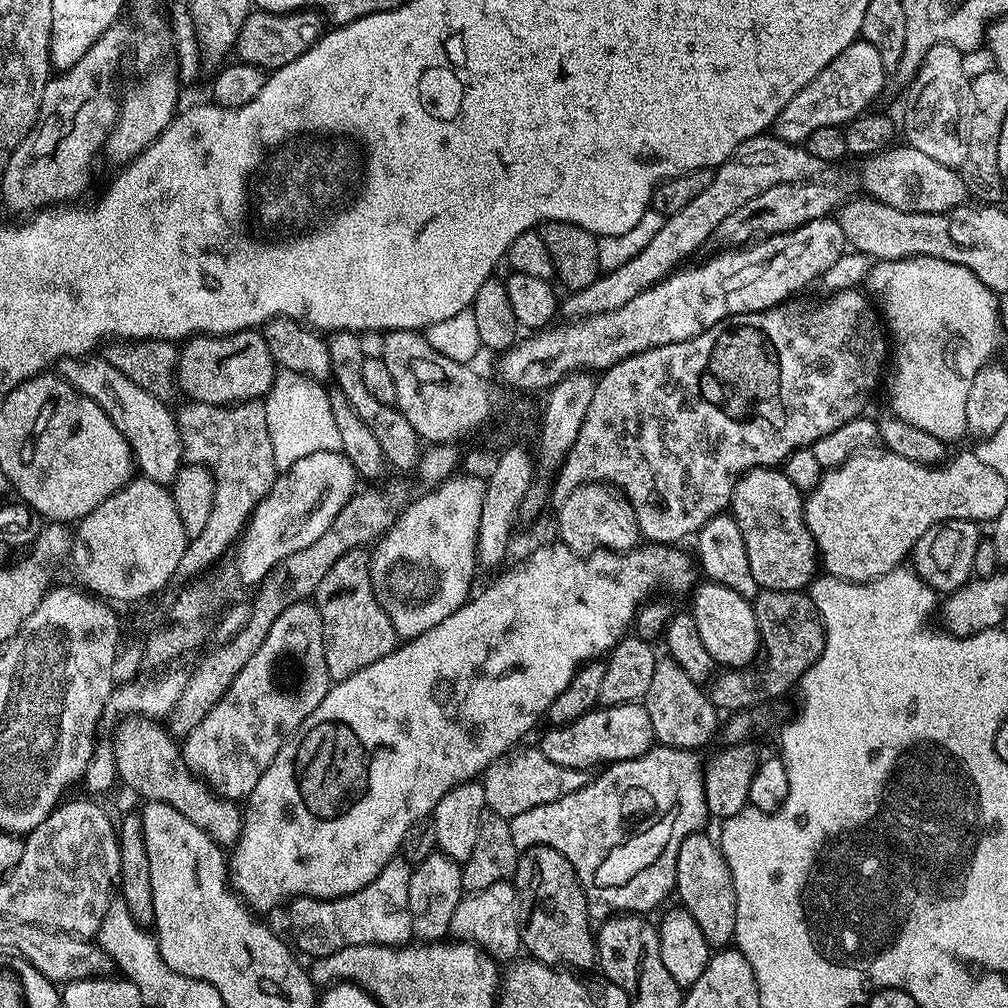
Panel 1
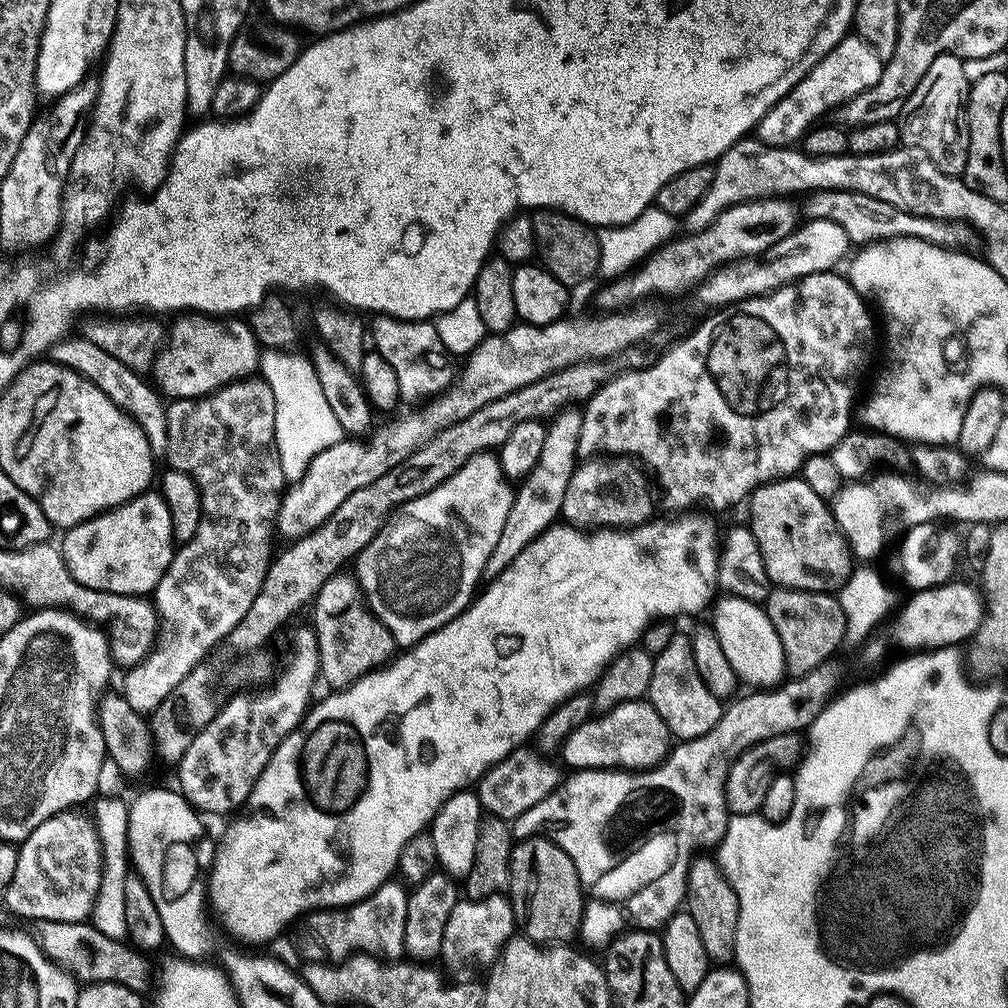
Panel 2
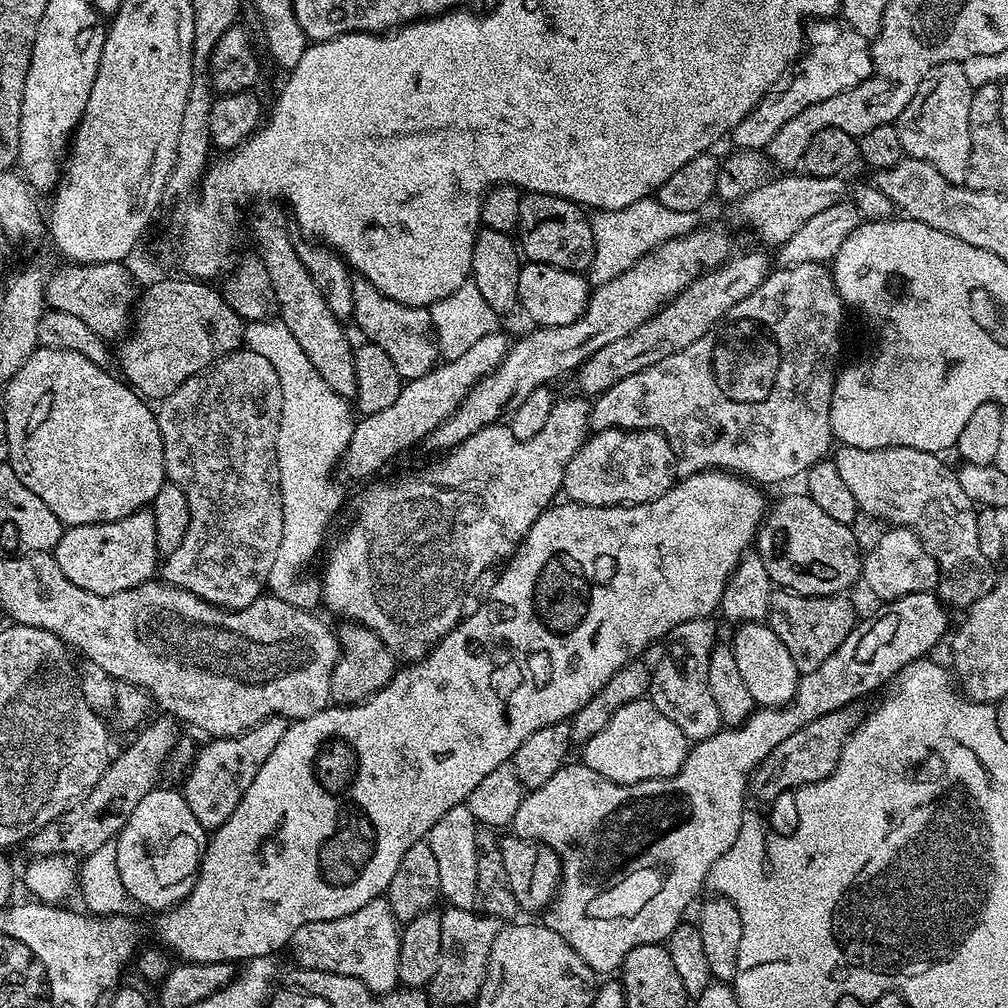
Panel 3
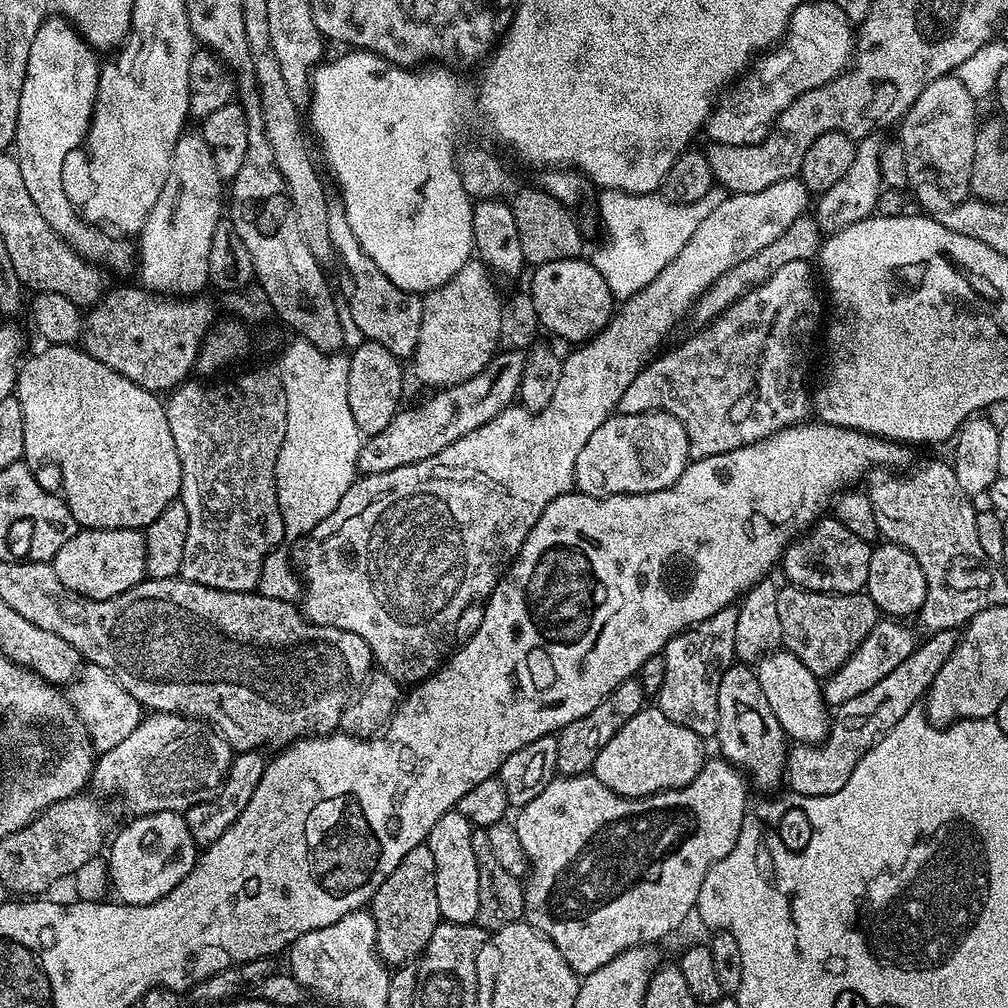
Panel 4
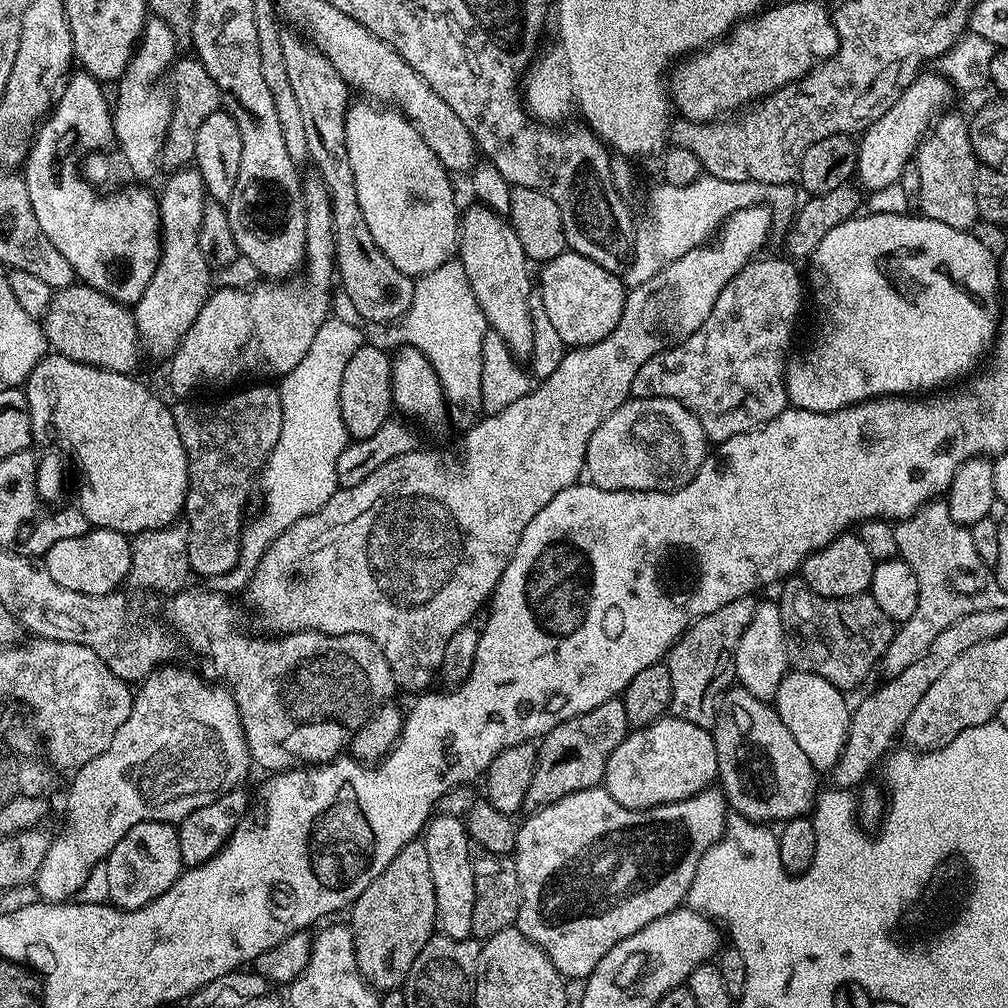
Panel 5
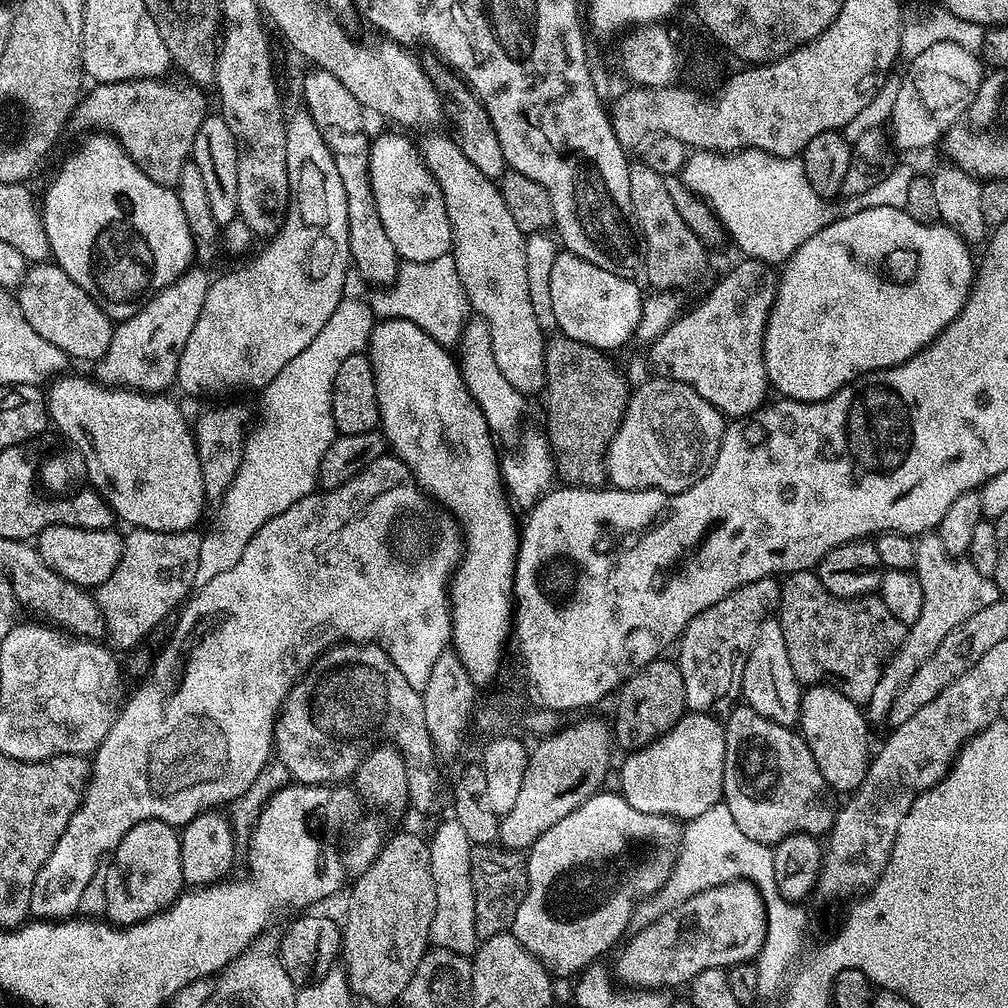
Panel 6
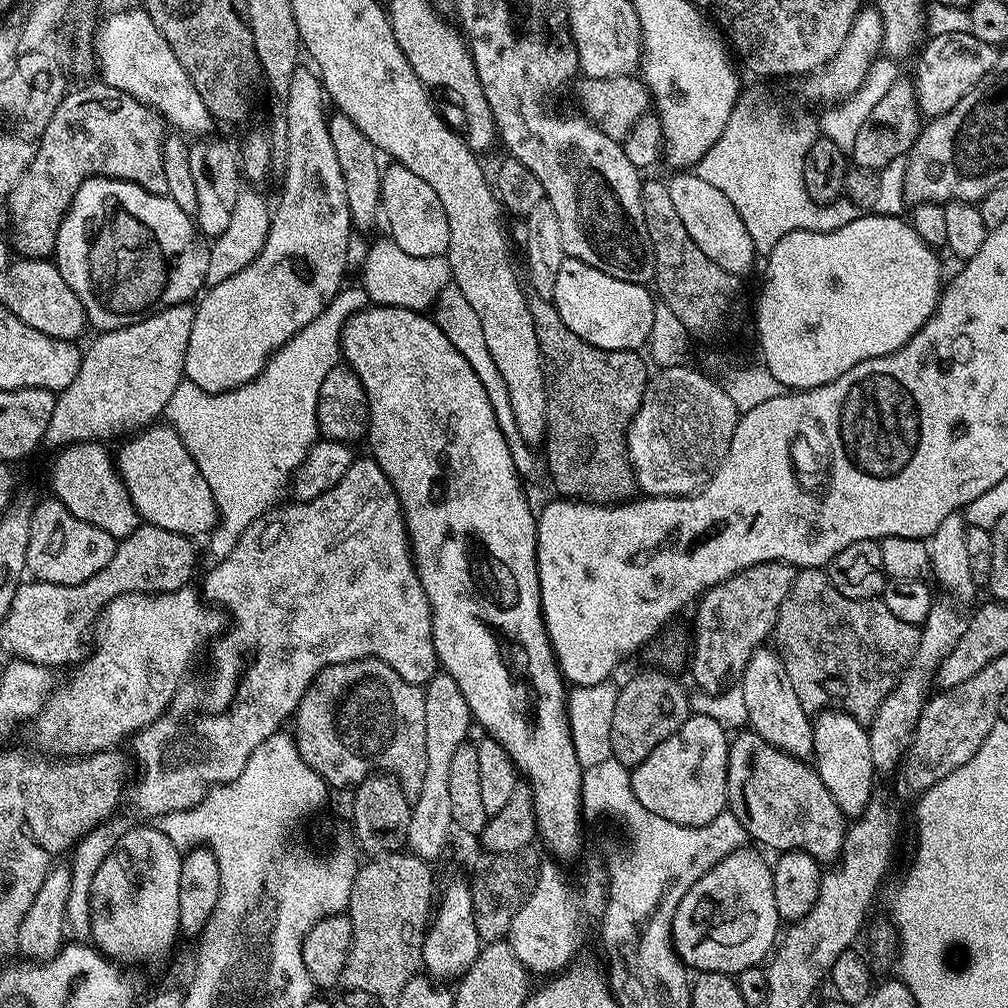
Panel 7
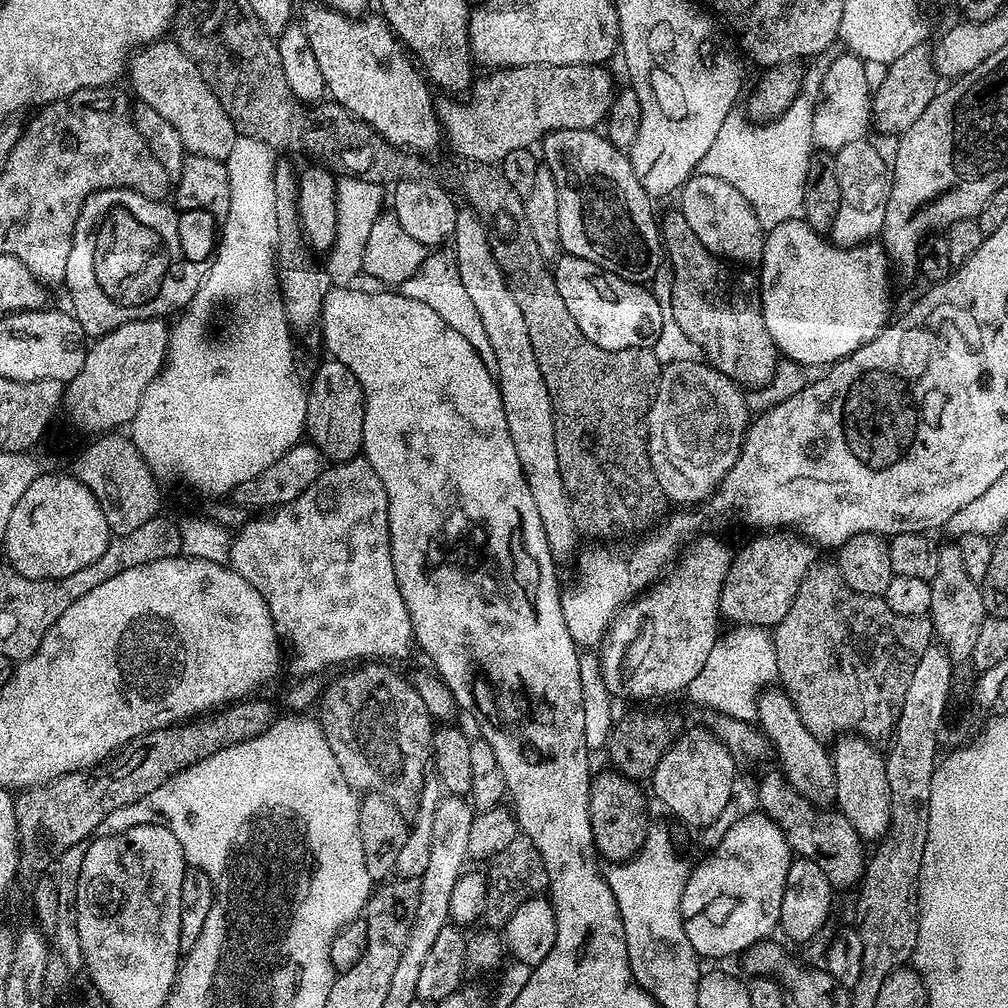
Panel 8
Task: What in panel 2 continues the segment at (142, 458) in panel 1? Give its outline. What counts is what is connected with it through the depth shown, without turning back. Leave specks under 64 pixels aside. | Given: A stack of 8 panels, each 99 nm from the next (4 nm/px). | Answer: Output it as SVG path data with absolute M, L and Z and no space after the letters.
M83 334L64 336L63 339L52 345L50 356L55 363L72 368L86 377L87 380L97 384L115 404L136 420L138 426L142 426L153 453L167 453L166 414L168 409L161 393L141 373L130 370L122 362L118 362L118 358L114 358L114 354L106 354L106 350L102 350L102 346L94 346L94 342L90 342Z

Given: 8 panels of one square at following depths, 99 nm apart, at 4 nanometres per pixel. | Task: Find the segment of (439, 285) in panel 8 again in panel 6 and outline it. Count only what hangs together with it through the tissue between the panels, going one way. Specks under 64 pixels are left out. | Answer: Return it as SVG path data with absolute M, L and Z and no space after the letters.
M479 318L469 319L460 336L458 351L460 377L466 382L466 390L470 390L478 410L482 412L482 418L486 418L486 426L501 445L515 445L522 435L520 419L524 416L526 398L514 390L514 386L506 382L502 370L498 370L498 362L494 362L494 346L490 346L490 326L486 326L486 322Z

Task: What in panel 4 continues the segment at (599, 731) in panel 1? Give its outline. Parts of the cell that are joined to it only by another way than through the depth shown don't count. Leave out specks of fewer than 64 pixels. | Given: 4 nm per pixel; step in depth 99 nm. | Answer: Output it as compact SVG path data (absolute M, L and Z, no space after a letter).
M645 706L624 723L622 730L618 730L602 750L598 750L591 775L619 796L653 796L655 792L674 790L694 782L704 768L704 744L694 730L670 722L658 706Z

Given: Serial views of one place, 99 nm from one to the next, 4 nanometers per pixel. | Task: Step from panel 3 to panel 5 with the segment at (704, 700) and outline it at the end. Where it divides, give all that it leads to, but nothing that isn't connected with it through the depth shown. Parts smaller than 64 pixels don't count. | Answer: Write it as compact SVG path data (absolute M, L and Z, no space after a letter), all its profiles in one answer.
M752 596L726 602L722 610L714 610L714 614L695 620L692 627L672 645L666 657L672 683L671 715L709 730L716 725L716 703L736 680L736 647L746 626L750 626L750 618L754 618L756 605L757 601Z

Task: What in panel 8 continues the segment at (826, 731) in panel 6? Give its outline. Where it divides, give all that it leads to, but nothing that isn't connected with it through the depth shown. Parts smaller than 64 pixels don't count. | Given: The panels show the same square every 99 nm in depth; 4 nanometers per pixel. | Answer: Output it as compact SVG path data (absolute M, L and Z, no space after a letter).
M848 734L835 741L832 765L836 775L836 804L839 811L858 830L861 840L879 842L888 834L890 826L890 790L886 782L884 756L875 743Z

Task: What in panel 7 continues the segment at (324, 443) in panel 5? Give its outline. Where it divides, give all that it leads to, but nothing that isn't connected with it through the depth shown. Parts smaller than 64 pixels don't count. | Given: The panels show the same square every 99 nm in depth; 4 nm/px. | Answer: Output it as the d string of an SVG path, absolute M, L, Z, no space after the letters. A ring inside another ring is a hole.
M363 287L347 288L338 291L334 302L328 304L302 331L294 334L291 340L285 342L269 357L267 363L280 364L280 372L276 372L276 376L284 376L284 364L296 364L296 360L300 360L300 344L304 344L304 364L296 364L296 388L288 388L288 396L240 396L237 388L231 388L228 392L214 394L201 390L200 396L173 396L168 402L167 423L170 425L176 420L171 428L178 435L184 432L181 438L186 450L190 450L195 463L200 460L197 464L198 470L202 470L202 478L208 476L206 482L212 480L210 490L216 488L214 502L218 511L218 523L207 537L213 561L226 558L226 554L234 550L234 546L238 544L238 538L242 538L244 531L269 508L277 507L279 500L276 499L279 498L280 491L283 488L285 491L297 466L308 457L308 452L312 449L313 437L300 436L300 432L315 433L317 431L316 415L318 414L318 394L322 390L322 378L330 374L335 364L341 363L340 335L344 324L354 313L361 312L370 304ZM188 404L192 404L192 408L204 408L204 412L208 412L208 408L216 408L220 416L188 416ZM176 408L184 408L184 412L176 416ZM224 412L228 412L228 416L224 416Z

